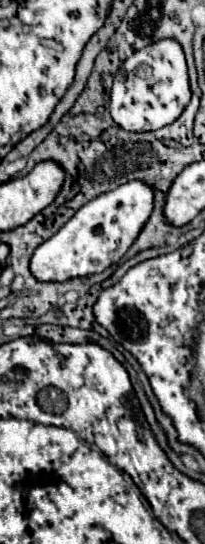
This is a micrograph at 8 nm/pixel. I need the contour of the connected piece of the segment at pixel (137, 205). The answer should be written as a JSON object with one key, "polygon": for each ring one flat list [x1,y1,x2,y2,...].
{"polygon":[[130,180,84,204,50,240,36,248,30,270,38,280,64,282,76,276,90,276,118,262,134,244,154,210,154,188,144,180]]}

